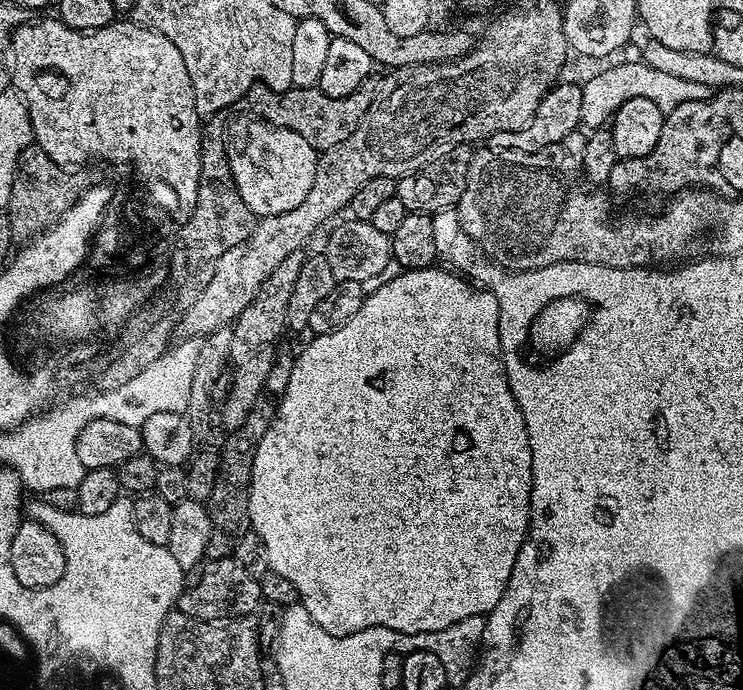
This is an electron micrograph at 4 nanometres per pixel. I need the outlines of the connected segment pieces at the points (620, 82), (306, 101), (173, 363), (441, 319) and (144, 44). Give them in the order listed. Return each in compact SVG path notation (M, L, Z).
M643 60L626 62L614 66L594 77L582 86L582 114L581 123L590 130L601 129L621 108L623 102L632 98L647 98L654 101L665 114L672 112L682 102L711 100L716 90L702 83L689 82L685 79L675 78L672 74L654 70Z
M366 79L358 86L358 90L354 90L354 94L346 94L342 98L330 98L319 87L290 87L284 92L275 92L264 84L255 84L246 93L246 100L252 104L272 104L270 120L275 127L288 128L294 134L302 134L302 138L306 138L312 148L326 153L346 142L346 138L350 138L350 134L354 134L354 130L362 122L366 110L370 110L374 95L372 83L371 79Z
M184 338L181 341L181 344L173 343L156 362L146 366L134 378L121 379L122 382L120 380L112 386L112 396L104 396L104 400L80 400L80 404L76 404L76 416L88 422L97 418L110 418L114 422L126 422L126 426L140 428L146 418L155 413L174 411L184 414L190 402L190 384L201 341L196 338Z
M440 266L430 268L414 268L401 271L400 275L393 280L384 280L377 283L376 289L369 291L365 295L358 314L346 322L346 326L338 326L330 334L321 336L313 335L312 341L300 352L300 357L292 364L292 373L288 376L288 385L284 388L284 397L280 400L280 405L274 408L274 415L269 424L266 434L258 442L256 453L254 454L254 466L252 467L252 483L248 485L248 518L251 531L257 532L266 546L266 558L269 569L282 578L290 578L300 595L299 603L326 630L335 636L349 636L355 632L361 632L367 628L389 628L398 634L418 634L419 632L441 632L447 628L454 628L461 624L466 618L475 616L487 617L488 613L498 606L507 584L512 577L514 566L520 559L520 550L524 547L524 541L528 539L528 526L532 518L532 455L530 454L530 438L526 430L526 422L518 402L508 385L508 379L504 373L504 360L500 357L500 311L498 302L494 294L483 287L475 288L472 284L467 284L460 276L455 276L455 271L445 270Z
M59 18L52 20L40 20L37 24L25 22L11 33L12 39L12 72L10 71L10 84L18 93L24 105L28 107L32 134L35 147L46 153L54 162L65 166L88 166L96 156L119 157L124 160L135 160L141 177L148 177L164 184L176 195L180 204L192 206L196 203L202 173L200 171L200 135L202 117L196 109L194 102L194 86L190 82L190 74L186 74L186 62L182 62L182 54L178 54L178 46L170 42L161 32L155 32L153 28L143 28L141 24L127 22L120 24L113 22L105 28L95 28L92 32L79 32L68 28Z

